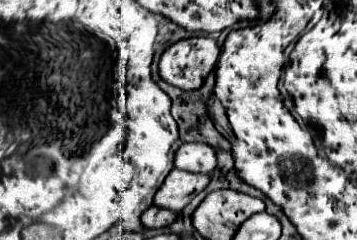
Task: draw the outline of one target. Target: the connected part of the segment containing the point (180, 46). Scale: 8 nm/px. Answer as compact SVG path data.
M209 36L179 40L163 52L159 74L167 84L191 92L203 86L205 78L213 72L219 54L217 42Z

